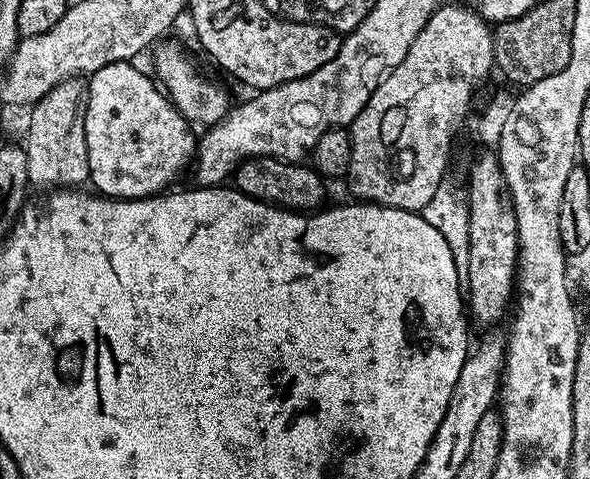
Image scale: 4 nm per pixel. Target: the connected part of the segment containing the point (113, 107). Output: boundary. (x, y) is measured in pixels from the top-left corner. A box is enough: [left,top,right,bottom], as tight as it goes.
[84,61,196,199]

